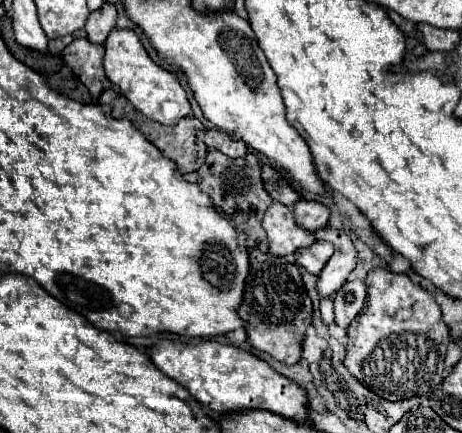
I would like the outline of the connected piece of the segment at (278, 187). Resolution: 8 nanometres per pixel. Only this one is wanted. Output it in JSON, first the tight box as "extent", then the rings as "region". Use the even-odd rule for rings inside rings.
{"extent":[262,166,300,206],"region":[[[264,166],[264,168],[262,168],[264,188],[268,190],[268,194],[270,194],[276,202],[280,202],[280,204],[284,204],[284,206],[292,206],[292,204],[300,198],[300,194],[298,194],[290,184],[286,184],[284,180],[272,180],[272,174],[274,174],[272,166]]]}

